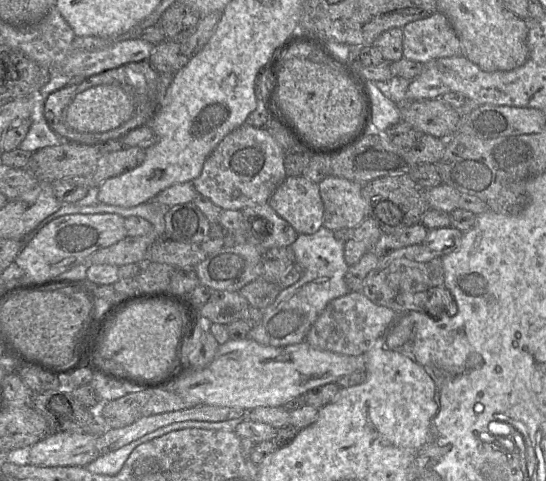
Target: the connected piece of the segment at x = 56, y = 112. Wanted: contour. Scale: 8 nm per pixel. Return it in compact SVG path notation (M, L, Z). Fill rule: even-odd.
M70 84L66 88L54 91L46 100L44 108L44 117L51 127L62 138L76 139L89 144L96 144L103 140L113 139L118 136L120 130L108 134L94 134L87 132L78 132L72 129L65 120L68 106L74 98L84 90L80 90L78 84Z

